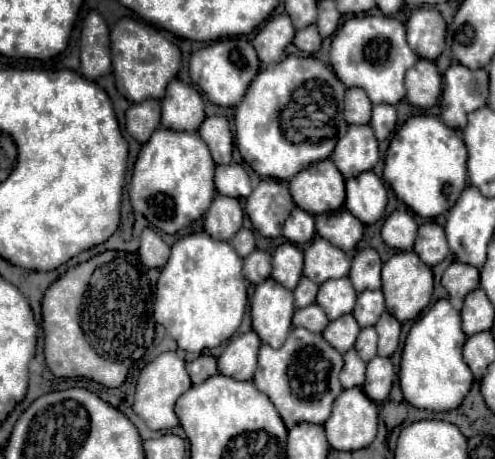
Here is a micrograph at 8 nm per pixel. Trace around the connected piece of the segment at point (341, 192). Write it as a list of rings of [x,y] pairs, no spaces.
[[[333,160],[317,162],[301,170],[289,182],[289,190],[295,204],[313,216],[339,210],[345,202],[345,182],[337,166],[333,166]]]

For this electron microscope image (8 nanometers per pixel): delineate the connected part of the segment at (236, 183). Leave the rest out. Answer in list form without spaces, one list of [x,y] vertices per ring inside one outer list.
[[[225,164],[215,170],[215,186],[219,194],[231,198],[247,198],[251,194],[251,180],[241,164]]]

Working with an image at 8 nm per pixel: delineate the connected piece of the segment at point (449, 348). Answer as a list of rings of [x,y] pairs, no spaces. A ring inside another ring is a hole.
[[[439,300],[413,324],[403,346],[399,370],[399,386],[409,404],[429,412],[441,412],[453,410],[463,402],[473,384],[473,374],[463,360],[465,340],[467,336],[461,328],[461,314],[449,304],[449,300]]]

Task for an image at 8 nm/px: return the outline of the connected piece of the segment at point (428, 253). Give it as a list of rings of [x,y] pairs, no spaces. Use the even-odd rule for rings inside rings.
[[[427,222],[427,224],[419,226],[415,252],[427,266],[439,264],[449,254],[445,230],[435,222]]]

